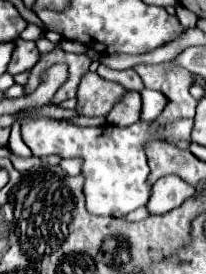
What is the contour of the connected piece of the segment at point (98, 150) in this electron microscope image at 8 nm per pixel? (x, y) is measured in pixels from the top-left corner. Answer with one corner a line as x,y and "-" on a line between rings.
26,117
22,123
22,139
30,147
32,155
44,157
44,155
60,155
60,157
82,157
84,167
82,173
86,177
84,183
84,195
86,195
86,209
92,215
110,215
110,217
126,217
130,211
144,207
150,197
150,187
146,183
148,179
148,165
144,161
144,145
154,139
150,131
154,131
154,123
134,123
128,127
116,127
116,125
104,125
104,127
78,127
66,121
56,119
30,119

